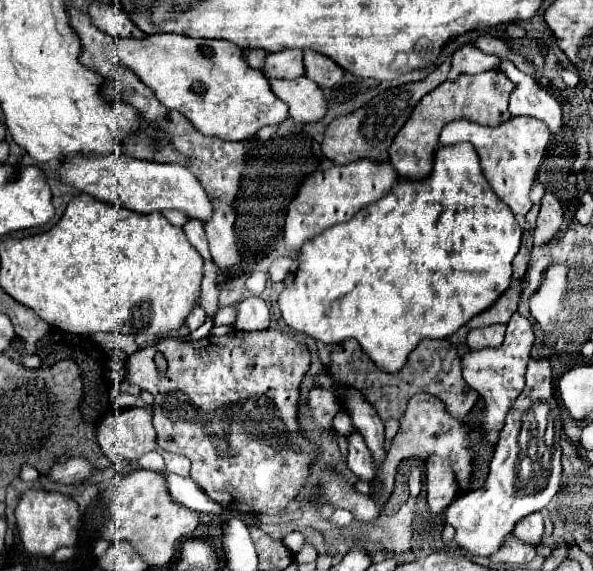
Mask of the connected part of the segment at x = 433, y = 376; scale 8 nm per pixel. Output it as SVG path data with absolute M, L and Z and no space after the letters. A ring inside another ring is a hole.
M355 339L343 341L341 345L333 347L331 363L327 367L329 375L337 381L337 387L341 387L341 381L347 389L357 389L377 411L381 421L387 419L401 419L407 407L407 401L421 391L435 393L443 399L447 411L453 415L453 419L463 421L465 415L473 409L477 401L477 391L473 391L461 373L461 357L457 355L457 349L451 345L449 339L423 339L417 349L411 353L407 365L397 373L387 373L379 369L369 355L361 349L361 345Z

